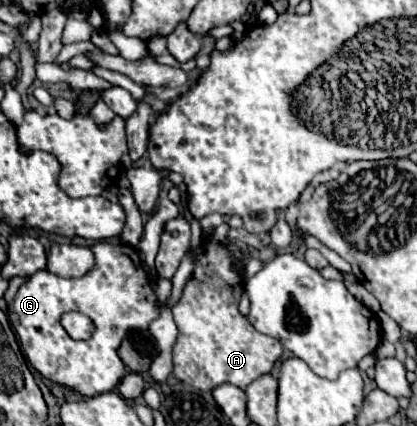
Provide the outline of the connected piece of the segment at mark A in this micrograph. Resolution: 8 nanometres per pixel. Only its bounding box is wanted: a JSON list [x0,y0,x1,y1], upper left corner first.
[173,223,283,391]

